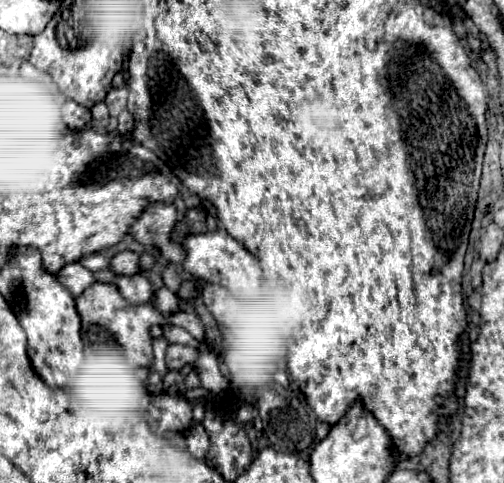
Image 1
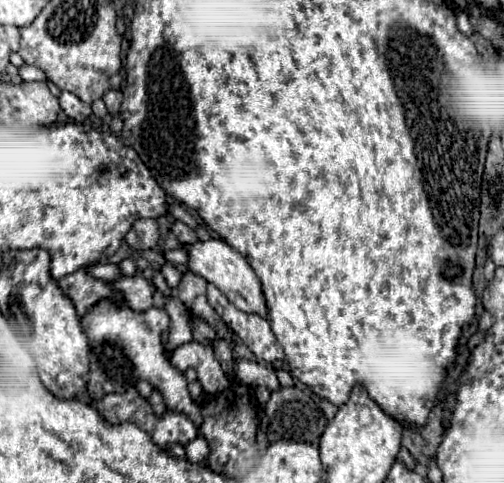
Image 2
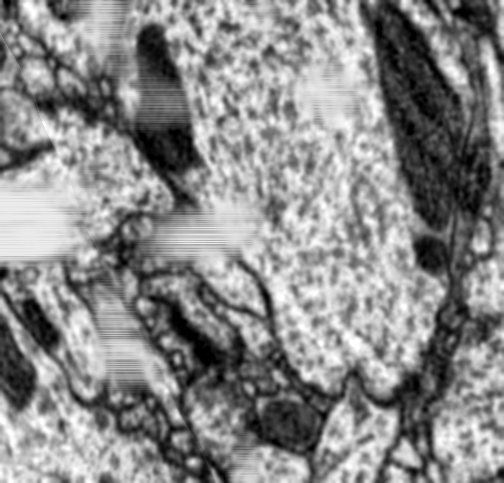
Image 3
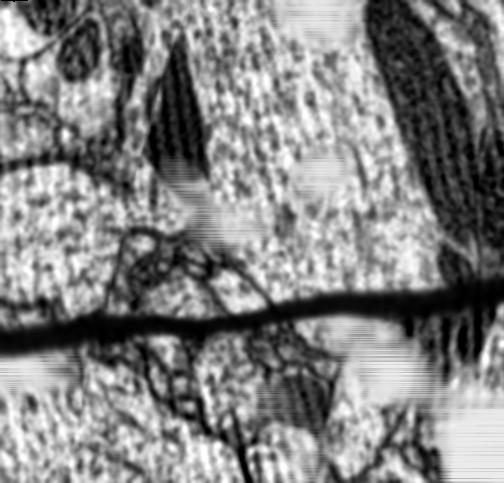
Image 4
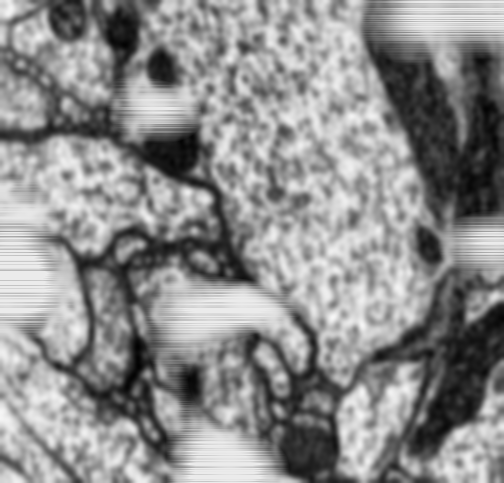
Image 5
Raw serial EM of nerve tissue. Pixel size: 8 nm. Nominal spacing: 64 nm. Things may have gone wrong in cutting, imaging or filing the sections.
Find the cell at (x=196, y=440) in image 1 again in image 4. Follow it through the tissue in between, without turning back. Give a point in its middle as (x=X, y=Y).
(x=190, y=407)

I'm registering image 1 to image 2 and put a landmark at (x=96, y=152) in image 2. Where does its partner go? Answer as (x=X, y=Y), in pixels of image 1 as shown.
(x=96, y=156)

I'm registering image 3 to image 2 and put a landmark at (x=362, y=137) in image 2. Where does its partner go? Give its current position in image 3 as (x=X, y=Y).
(x=343, y=129)

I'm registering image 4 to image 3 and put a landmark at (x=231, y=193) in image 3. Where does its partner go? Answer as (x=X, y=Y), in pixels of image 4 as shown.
(x=242, y=206)

